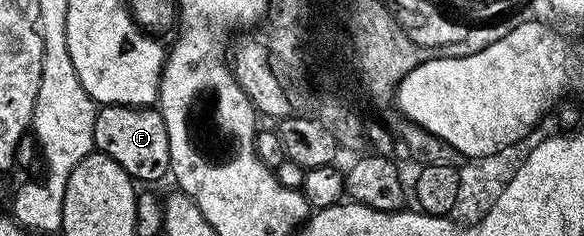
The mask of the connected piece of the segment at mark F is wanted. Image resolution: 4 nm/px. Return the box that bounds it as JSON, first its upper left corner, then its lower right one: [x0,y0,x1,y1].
[93,105,171,183]

